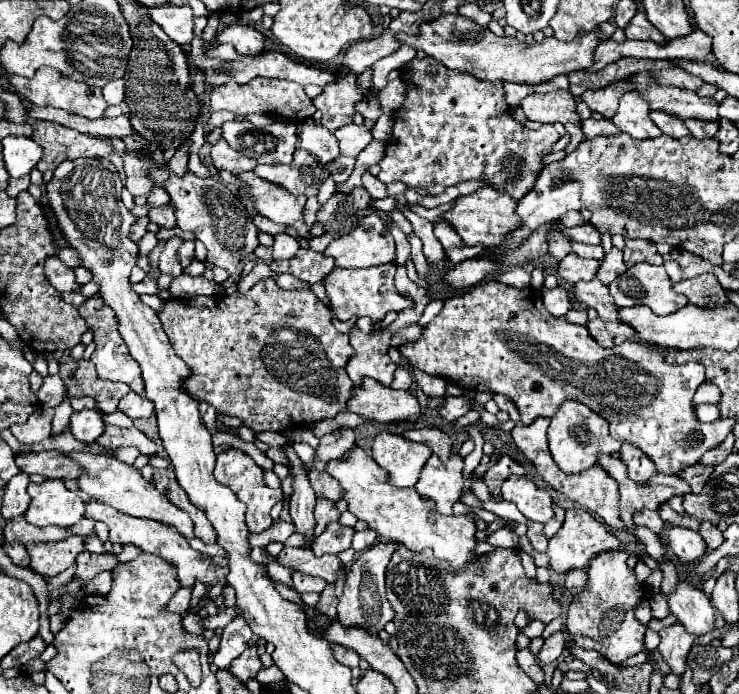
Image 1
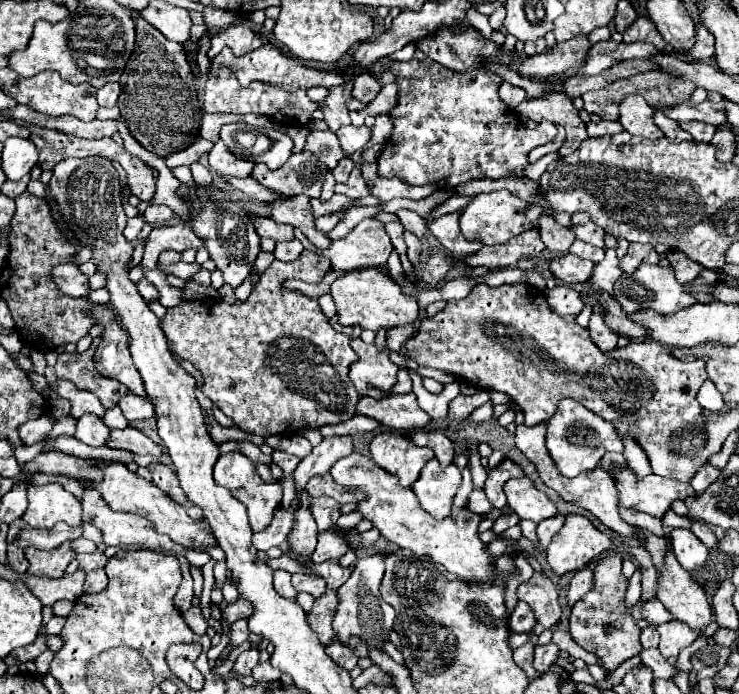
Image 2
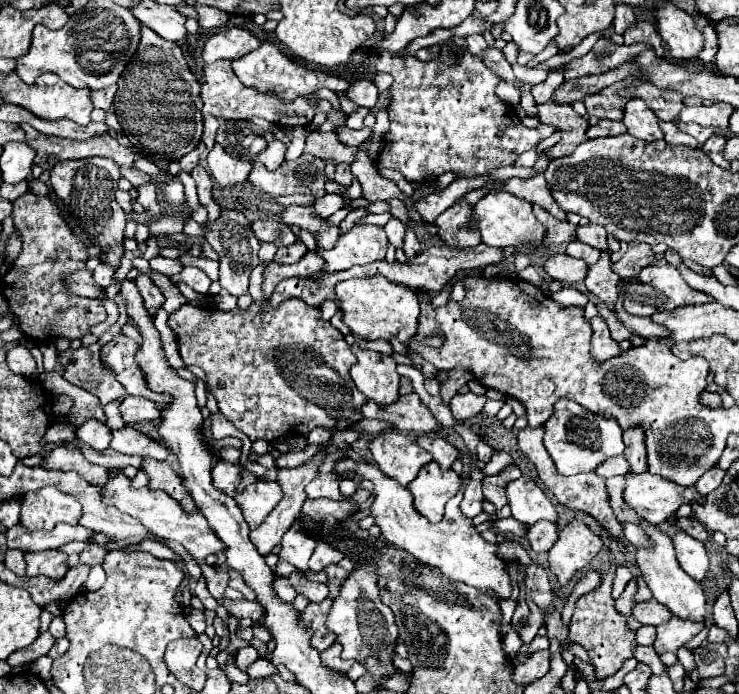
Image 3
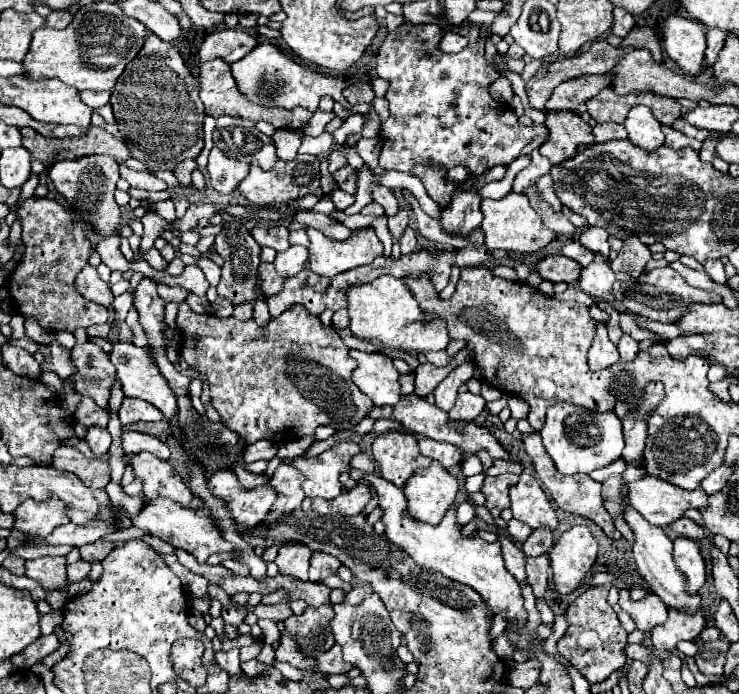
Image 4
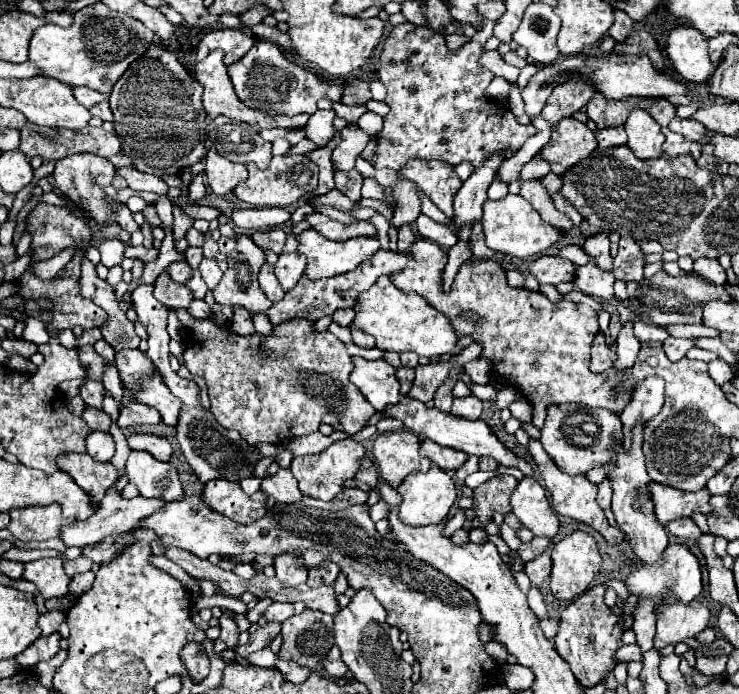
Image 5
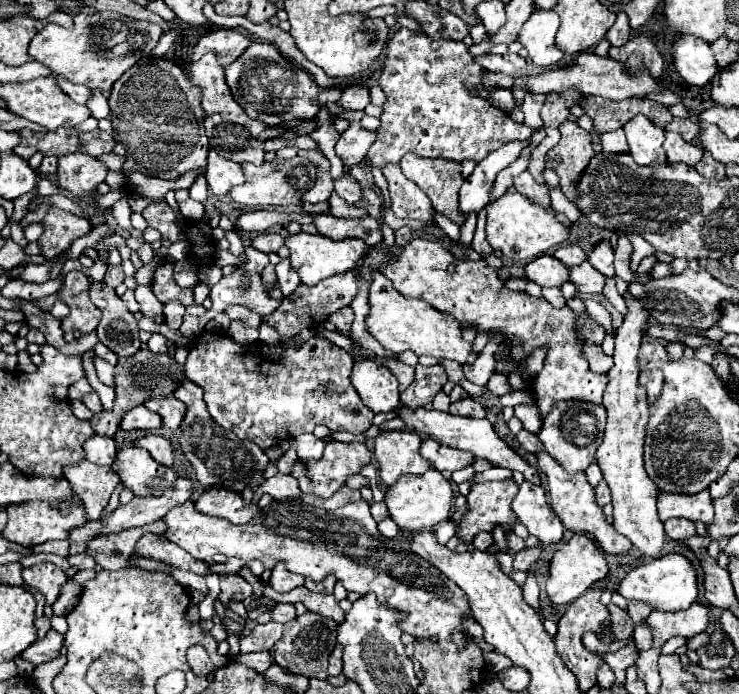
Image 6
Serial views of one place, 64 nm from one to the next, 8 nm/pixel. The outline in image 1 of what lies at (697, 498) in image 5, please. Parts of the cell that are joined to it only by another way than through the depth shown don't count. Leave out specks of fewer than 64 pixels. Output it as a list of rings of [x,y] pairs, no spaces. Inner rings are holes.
[[[654,474],[650,482],[638,484],[634,480],[628,480],[628,484],[618,488],[620,492],[620,518],[628,530],[636,530],[634,526],[634,510],[650,508],[656,510],[662,502],[668,502],[670,496],[684,496],[690,492],[690,486],[686,486],[684,480],[678,476],[668,474]]]

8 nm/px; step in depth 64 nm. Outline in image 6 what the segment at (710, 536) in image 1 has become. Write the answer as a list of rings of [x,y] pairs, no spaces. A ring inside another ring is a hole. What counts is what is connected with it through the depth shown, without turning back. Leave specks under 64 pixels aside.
[[[670,518],[670,520],[666,520],[664,530],[666,530],[666,536],[674,538],[674,540],[684,540],[684,538],[696,536],[694,522],[690,522],[686,518]]]

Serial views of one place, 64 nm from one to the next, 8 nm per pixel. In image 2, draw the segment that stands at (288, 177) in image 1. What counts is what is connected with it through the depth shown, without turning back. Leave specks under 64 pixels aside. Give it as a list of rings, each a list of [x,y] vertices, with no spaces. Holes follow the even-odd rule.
[[[306,150],[292,154],[292,158],[278,170],[270,170],[266,164],[256,164],[252,170],[254,178],[274,192],[286,196],[306,194],[310,198],[320,196],[326,172],[326,164],[322,164],[314,154]]]

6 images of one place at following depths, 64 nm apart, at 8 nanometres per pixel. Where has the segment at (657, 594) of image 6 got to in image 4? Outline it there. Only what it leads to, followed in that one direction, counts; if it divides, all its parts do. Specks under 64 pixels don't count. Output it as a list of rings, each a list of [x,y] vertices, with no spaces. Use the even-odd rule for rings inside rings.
[[[678,536],[674,540],[674,560],[676,560],[676,566],[688,578],[688,590],[698,592],[706,582],[706,562],[698,542]]]

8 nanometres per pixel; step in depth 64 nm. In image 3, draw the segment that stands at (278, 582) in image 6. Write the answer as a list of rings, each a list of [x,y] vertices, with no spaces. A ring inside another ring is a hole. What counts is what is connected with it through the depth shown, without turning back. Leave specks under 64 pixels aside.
[[[296,522],[282,538],[282,550],[280,558],[294,564],[298,570],[308,570],[308,560],[316,548],[314,538],[302,530],[302,522]]]

